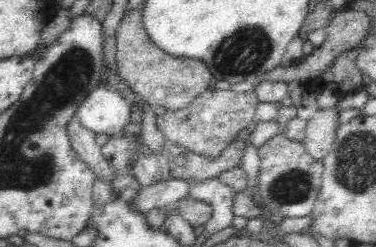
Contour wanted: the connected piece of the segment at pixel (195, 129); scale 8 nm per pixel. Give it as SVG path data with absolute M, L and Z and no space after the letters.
M215 86L198 95L186 108L157 116L156 127L164 135L167 146L182 145L202 157L216 158L233 142L240 130L252 123L258 103L252 87L239 93L231 88Z

